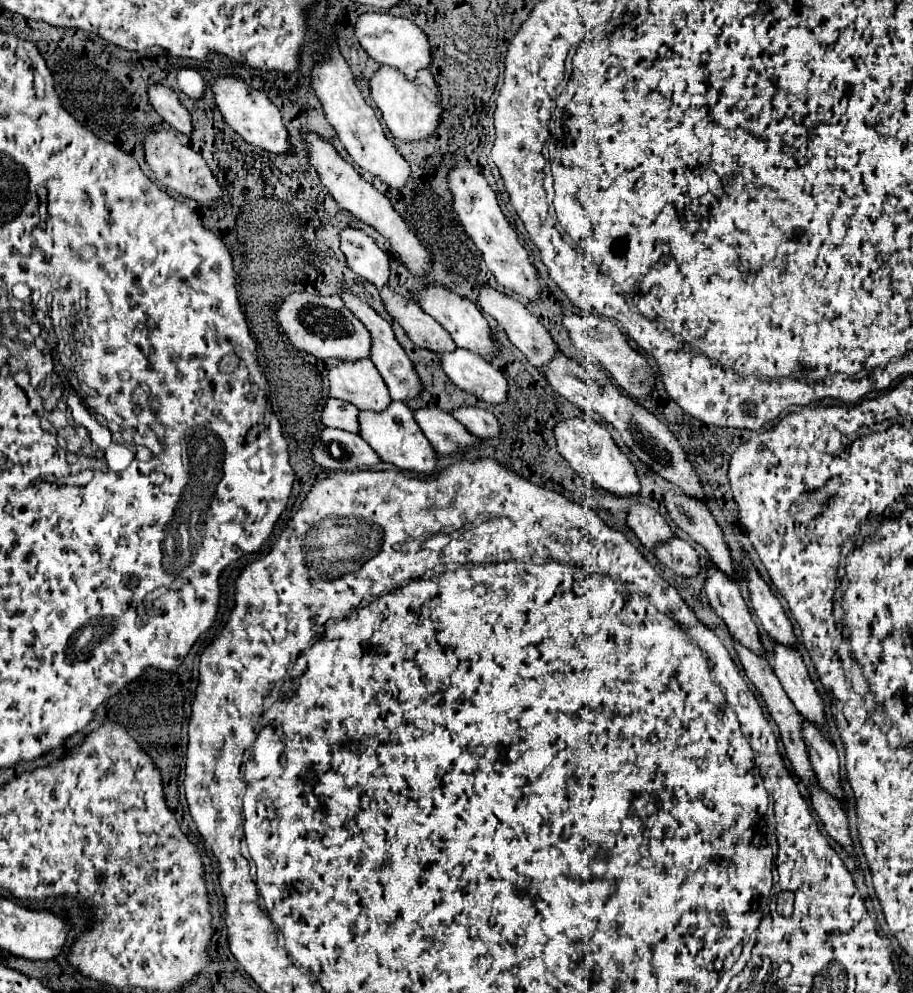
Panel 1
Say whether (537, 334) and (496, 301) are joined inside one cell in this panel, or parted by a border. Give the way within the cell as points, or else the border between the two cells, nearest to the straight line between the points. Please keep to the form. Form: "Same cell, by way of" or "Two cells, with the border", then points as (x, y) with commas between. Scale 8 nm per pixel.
Same cell, by way of (517, 319)

